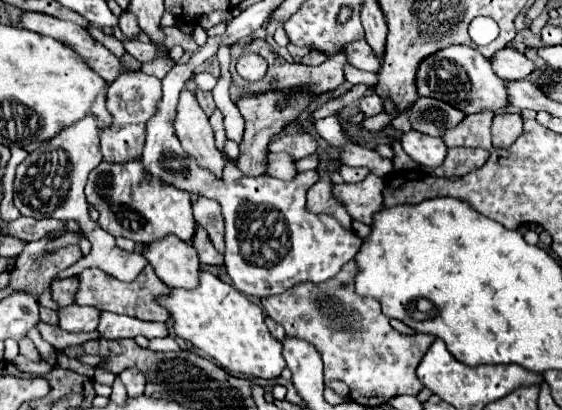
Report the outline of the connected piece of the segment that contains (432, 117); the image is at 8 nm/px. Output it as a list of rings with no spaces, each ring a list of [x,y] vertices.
[[[420,98],[410,110],[410,124],[414,130],[428,136],[442,136],[446,128],[454,128],[464,118],[462,112],[446,102],[434,98]]]

